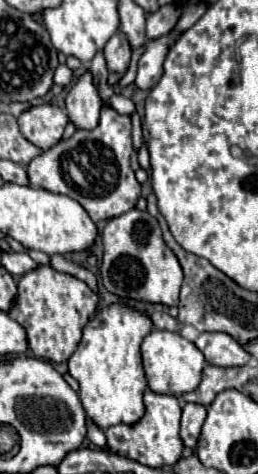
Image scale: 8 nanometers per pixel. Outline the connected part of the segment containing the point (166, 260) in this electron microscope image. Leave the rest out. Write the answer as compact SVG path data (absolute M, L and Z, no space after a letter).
M128 210L106 222L100 232L104 258L100 266L102 284L106 290L120 298L158 302L166 306L178 304L178 292L182 284L182 268L174 252L166 246L158 220L142 210Z

